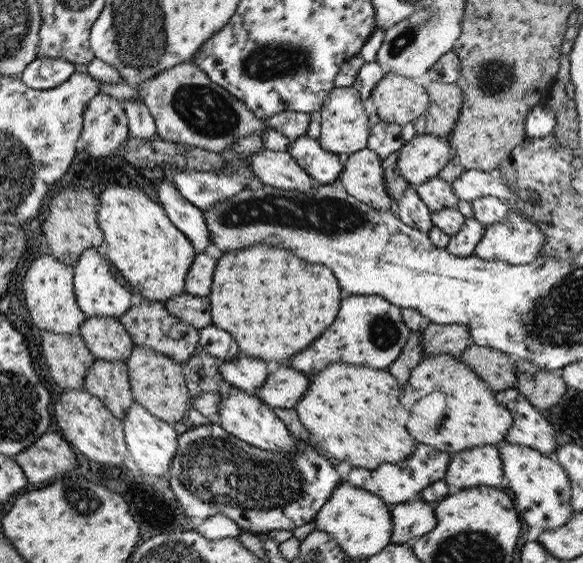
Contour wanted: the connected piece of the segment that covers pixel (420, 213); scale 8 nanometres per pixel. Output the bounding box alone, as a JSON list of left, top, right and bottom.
[393,185,432,233]

